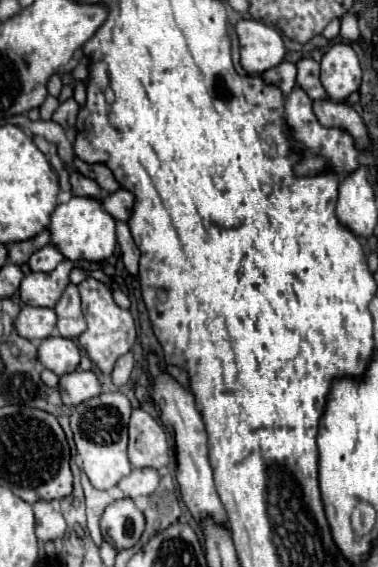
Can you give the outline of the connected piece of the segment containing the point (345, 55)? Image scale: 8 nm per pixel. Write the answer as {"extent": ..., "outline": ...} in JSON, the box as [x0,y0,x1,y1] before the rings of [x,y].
{"extent":[320,43,362,103],"outline":[[[336,43],[320,61],[320,81],[332,103],[344,103],[348,95],[358,91],[362,71],[354,49],[346,43]]]}

